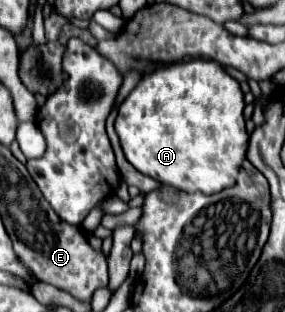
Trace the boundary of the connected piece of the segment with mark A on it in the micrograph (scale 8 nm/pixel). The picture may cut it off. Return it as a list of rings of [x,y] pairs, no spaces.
[[[196,59],[144,75],[120,105],[114,125],[126,159],[140,173],[186,193],[202,191],[210,195],[232,187],[242,163],[246,161],[246,143],[250,143],[250,133],[246,131],[244,107],[244,93],[238,81],[218,63]]]

